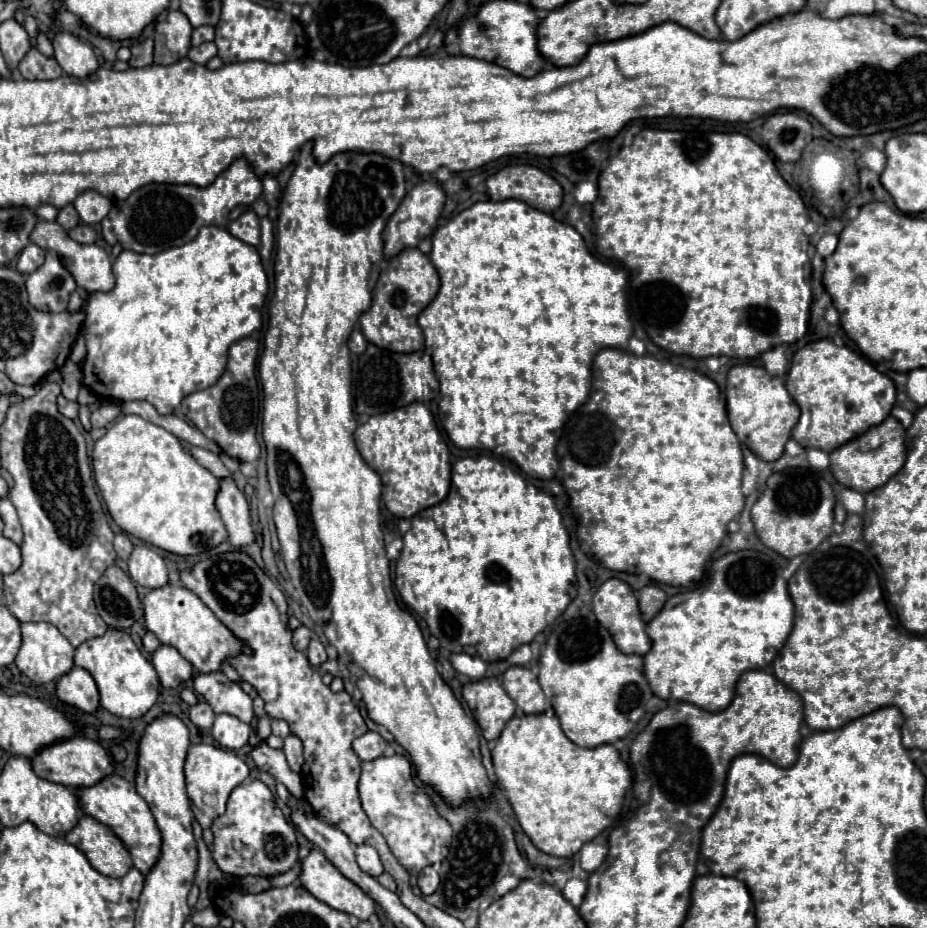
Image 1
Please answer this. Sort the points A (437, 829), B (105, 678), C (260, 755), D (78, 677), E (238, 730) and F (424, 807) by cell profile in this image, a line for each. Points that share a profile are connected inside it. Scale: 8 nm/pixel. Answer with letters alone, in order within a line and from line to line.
A F
B
C
D
E

